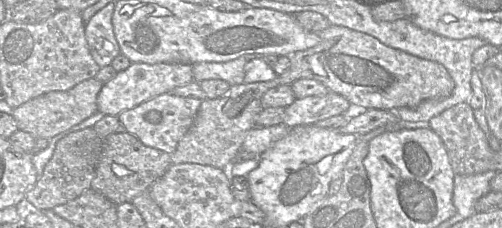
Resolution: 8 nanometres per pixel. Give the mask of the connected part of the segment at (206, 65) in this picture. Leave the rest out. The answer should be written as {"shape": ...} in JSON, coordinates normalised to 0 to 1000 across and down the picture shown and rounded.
{"shape":[[[486,246],[452,272],[400,272],[384,285],[384,346],[402,360],[414,346],[440,346],[458,373],[486,364],[486,294],[492,259]]]}

